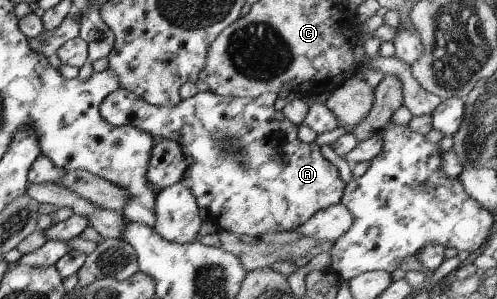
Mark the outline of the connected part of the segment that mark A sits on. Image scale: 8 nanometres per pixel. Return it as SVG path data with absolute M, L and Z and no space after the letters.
M118 87L117 90L110 92L101 101L98 106L101 118L109 123L111 126L132 126L135 129L143 130L156 139L172 139L179 145L181 156L190 158L190 164L186 166L181 182L189 189L189 192L195 197L197 206L203 213L204 218L209 219L213 225L222 231L232 232L233 234L246 235L257 240L261 235L269 232L286 232L295 230L297 226L309 220L318 210L327 208L340 202L341 195L344 191L345 182L339 178L339 173L335 165L331 164L327 159L323 158L319 152L319 145L314 142L304 143L297 139L298 125L289 122L281 111L273 108L273 101L276 96L273 93L263 93L257 98L235 97L235 96L221 96L211 91L197 92L191 98L180 100L173 106L155 106L146 103L142 98L139 98L133 92L127 92L124 88Z

